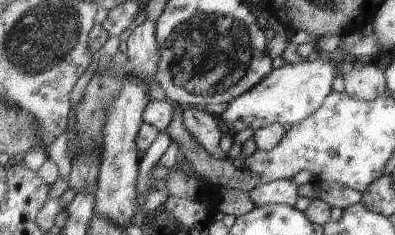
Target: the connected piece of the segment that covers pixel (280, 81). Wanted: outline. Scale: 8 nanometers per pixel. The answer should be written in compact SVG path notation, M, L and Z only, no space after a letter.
M337 47L334 52L323 54L316 53L299 64L286 64L280 69L273 70L267 78L259 82L258 86L249 90L242 96L235 98L220 114L223 133L230 135L250 128L253 132L280 123L291 126L304 122L317 113L327 100L327 96L333 93L333 82L339 74L340 63L348 59L347 52Z

